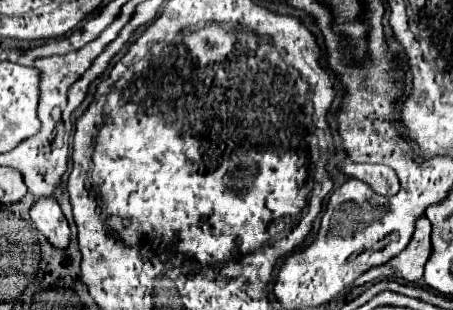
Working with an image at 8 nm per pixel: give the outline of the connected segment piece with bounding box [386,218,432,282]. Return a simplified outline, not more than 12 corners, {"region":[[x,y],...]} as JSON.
{"region":[[416,222],[410,244],[386,268],[398,278],[418,282],[430,256],[430,222]]}

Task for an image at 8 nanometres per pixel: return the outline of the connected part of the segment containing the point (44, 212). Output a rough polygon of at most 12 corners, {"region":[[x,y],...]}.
{"region":[[54,198],[36,200],[30,218],[54,248],[70,228]]}

